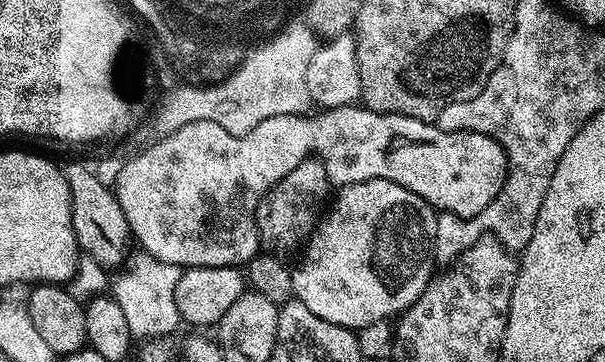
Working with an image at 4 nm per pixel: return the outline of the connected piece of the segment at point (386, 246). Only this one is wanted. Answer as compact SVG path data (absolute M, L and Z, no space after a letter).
M388 180L348 184L340 187L338 192L335 205L333 200L329 211L320 219L305 245L307 257L303 265L292 271L295 287L293 296L317 318L340 324L343 328L358 330L369 322L398 317L428 288L433 278L433 236L429 224L427 228L429 208L417 194Z

